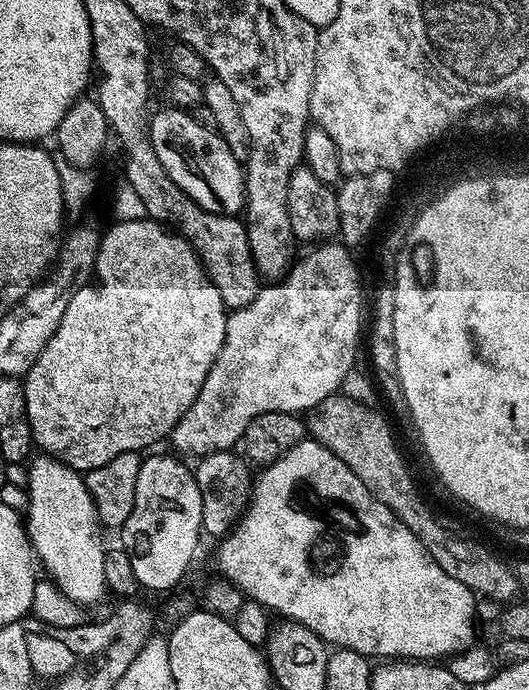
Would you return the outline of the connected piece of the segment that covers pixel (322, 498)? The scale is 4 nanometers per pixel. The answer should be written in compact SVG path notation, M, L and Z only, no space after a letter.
M305 438L298 446L294 446L282 458L278 458L273 464L267 465L260 477L255 477L250 488L250 503L243 509L242 515L237 519L231 532L227 533L219 541L220 544L220 572L227 583L231 584L245 597L251 598L261 608L269 613L281 612L284 620L292 620L295 624L306 626L312 632L316 632L324 639L325 644L336 648L349 648L358 654L375 658L403 658L408 662L436 662L441 658L455 656L457 652L463 652L465 648L473 647L476 636L478 619L476 615L477 597L458 578L450 578L434 558L422 546L422 542L402 521L393 514L326 446L319 444L317 440Z

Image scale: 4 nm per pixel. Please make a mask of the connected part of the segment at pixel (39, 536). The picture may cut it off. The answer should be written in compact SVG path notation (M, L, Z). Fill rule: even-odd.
M40 454L37 457L36 461L33 459L27 465L28 484L26 483L28 494L26 527L35 559L43 571L44 568L48 571L47 579L52 581L66 598L81 606L96 604L104 596L104 583L107 582L108 576L104 573L104 540L100 537L102 525L94 502L90 498L90 490L86 486L84 476L75 472L73 468L68 468L61 460L53 460L47 454Z

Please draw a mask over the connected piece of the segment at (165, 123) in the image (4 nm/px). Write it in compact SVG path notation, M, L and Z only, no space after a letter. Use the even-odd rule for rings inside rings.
M167 106L156 117L150 120L150 135L154 154L158 154L158 162L170 174L170 178L178 184L182 191L202 207L203 210L212 211L216 215L236 216L243 213L246 208L246 193L244 191L244 173L242 162L230 154L230 146L221 138L219 132L213 130L207 123L199 124L192 117L191 111L177 106Z

